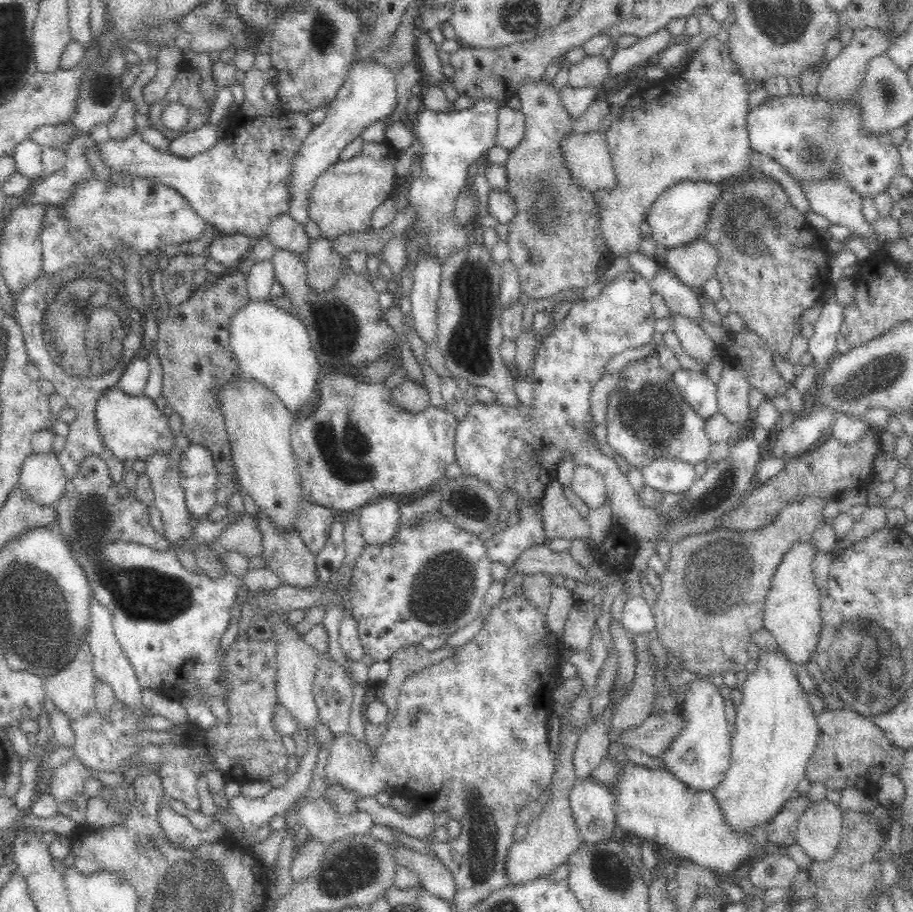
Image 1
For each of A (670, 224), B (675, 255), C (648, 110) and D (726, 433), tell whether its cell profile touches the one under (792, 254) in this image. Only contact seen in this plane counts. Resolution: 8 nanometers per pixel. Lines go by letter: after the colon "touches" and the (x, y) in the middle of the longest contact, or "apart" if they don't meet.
A: touches (709, 211)
B: touches (716, 251)
C: touches (734, 175)
D: apart

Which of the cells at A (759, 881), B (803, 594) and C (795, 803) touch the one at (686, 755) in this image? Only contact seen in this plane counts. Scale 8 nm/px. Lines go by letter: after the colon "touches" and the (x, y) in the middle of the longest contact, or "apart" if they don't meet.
A: apart
B: apart
C: apart

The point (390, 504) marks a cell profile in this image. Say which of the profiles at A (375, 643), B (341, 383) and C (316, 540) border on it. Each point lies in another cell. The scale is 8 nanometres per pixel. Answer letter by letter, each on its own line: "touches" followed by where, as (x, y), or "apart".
A: touches (383, 543)
B: touches (377, 500)
C: apart

